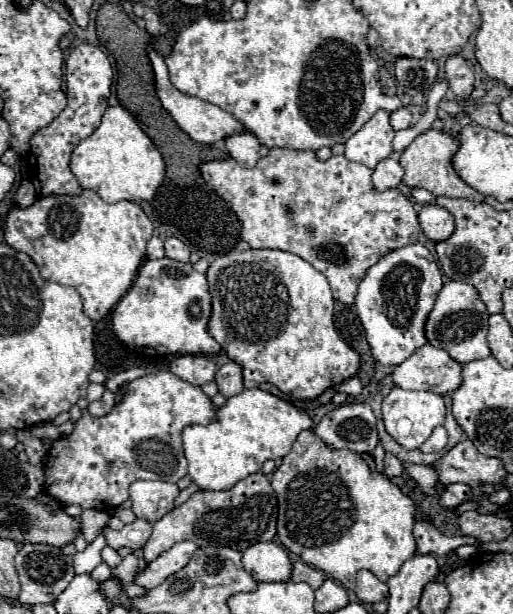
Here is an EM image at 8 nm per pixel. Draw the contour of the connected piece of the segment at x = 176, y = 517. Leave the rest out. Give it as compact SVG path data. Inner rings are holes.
M253 473L241 479L231 491L197 491L181 507L175 507L153 525L153 533L143 547L147 563L179 541L193 541L199 547L231 547L245 551L253 543L271 541L277 535L277 499L275 491L263 473Z

